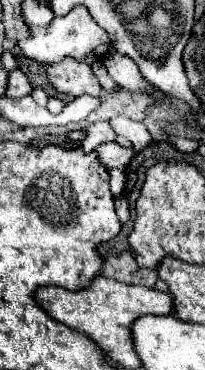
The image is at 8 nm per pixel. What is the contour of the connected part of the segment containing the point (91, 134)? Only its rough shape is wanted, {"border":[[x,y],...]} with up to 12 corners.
{"border":[[108,122],[86,128],[82,148],[92,152],[100,142],[116,140]]}

